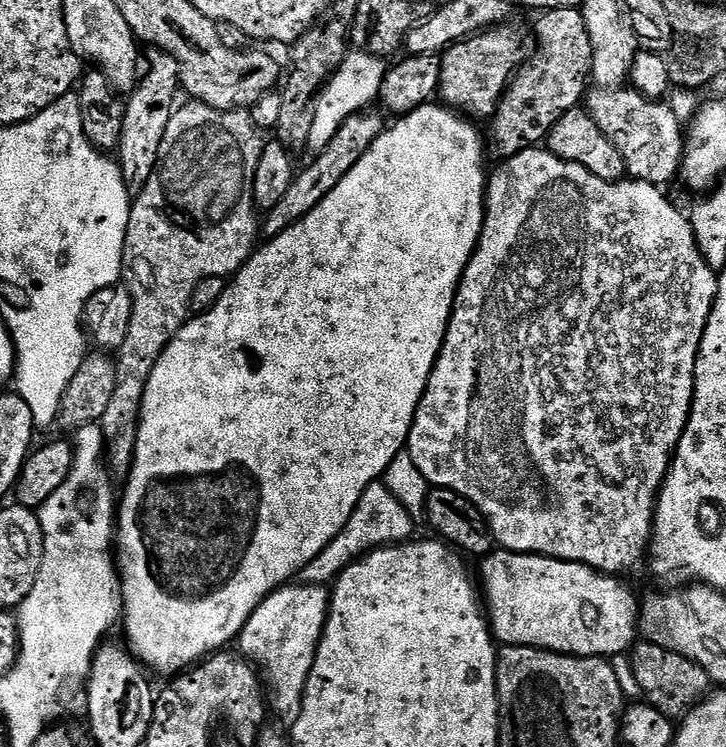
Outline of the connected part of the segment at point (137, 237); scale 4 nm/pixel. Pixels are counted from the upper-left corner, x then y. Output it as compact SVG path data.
M188 102L185 108L177 107L170 118L170 126L166 126L166 138L162 138L156 173L132 200L132 213L124 243L126 267L122 276L128 291L132 293L134 310L130 314L130 331L126 334L126 342L122 342L115 357L117 385L110 406L98 421L104 435L106 464L113 477L127 477L132 470L140 429L140 407L146 394L146 382L150 382L150 370L154 370L162 350L166 350L178 330L188 323L194 286L198 286L202 278L231 277L243 268L257 247L258 209L254 178L266 140L260 137L259 130L252 125L248 115L244 110L223 112L199 102Z

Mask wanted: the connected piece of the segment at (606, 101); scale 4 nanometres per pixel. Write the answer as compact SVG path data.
M596 86L587 93L586 111L594 118L598 130L602 130L602 134L606 134L610 142L614 142L618 154L622 154L629 177L657 186L665 186L672 179L677 179L684 154L685 137L682 135L682 122L667 103L648 100L628 86Z

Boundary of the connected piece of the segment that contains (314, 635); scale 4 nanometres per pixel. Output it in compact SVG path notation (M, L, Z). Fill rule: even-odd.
M296 583L271 592L256 607L254 614L250 614L246 626L238 637L238 645L240 644L241 648L239 651L263 673L263 683L270 693L271 711L272 708L276 711L277 718L285 726L296 723L304 705L304 687L314 666L316 648L324 633L330 603L330 592L327 587Z

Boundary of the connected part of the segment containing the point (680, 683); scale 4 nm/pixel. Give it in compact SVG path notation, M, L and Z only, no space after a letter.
M646 639L631 649L632 672L636 675L636 684L644 691L643 699L653 704L662 714L666 714L673 722L688 715L691 708L695 708L710 692L710 681L706 670L690 658L678 654L674 650L666 650L662 646L652 644Z

